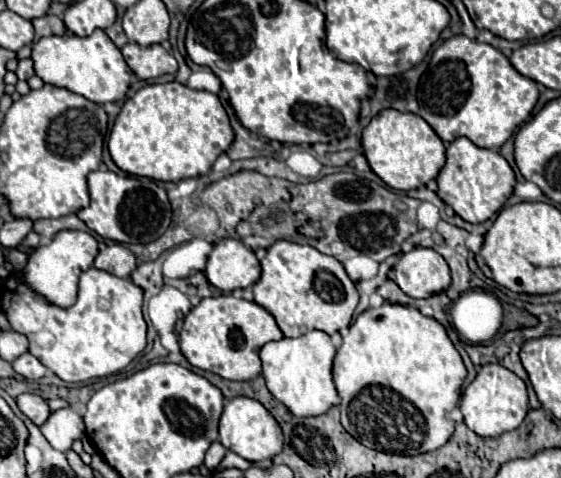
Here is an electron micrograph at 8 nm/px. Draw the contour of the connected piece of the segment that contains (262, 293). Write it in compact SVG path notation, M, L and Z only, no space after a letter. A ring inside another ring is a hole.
M277 240L261 260L261 278L253 284L255 302L275 318L283 336L297 336L297 330L323 330L335 334L351 324L359 294L343 264L333 256L307 244Z

